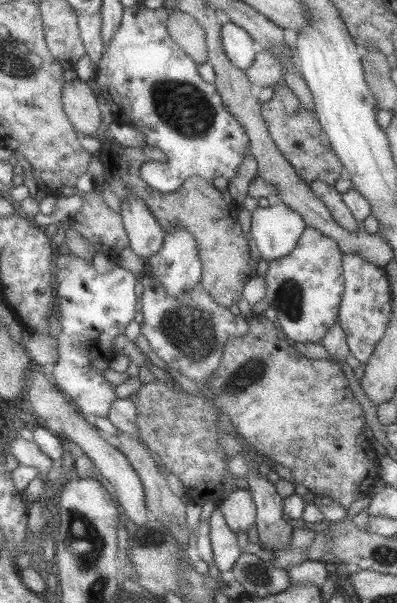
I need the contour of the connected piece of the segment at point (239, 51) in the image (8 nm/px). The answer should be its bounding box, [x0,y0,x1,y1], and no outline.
[219,20,257,72]

